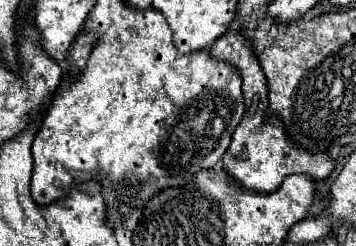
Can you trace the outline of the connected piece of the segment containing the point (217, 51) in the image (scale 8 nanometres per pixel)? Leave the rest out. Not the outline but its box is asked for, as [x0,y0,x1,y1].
[211,28,333,194]

